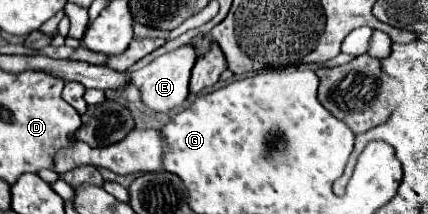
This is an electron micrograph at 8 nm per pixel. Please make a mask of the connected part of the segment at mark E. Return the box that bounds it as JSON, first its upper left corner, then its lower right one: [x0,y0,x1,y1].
[126,45,196,113]

